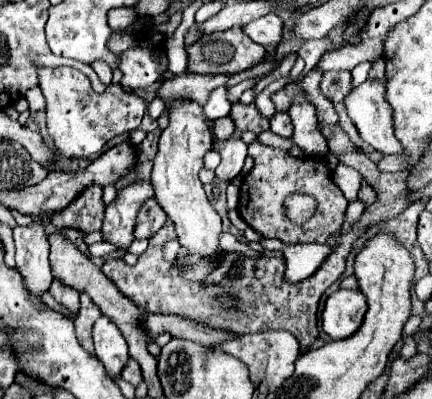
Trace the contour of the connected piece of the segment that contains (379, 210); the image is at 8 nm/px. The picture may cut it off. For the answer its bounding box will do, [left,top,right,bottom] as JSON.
[102,152,408,352]

